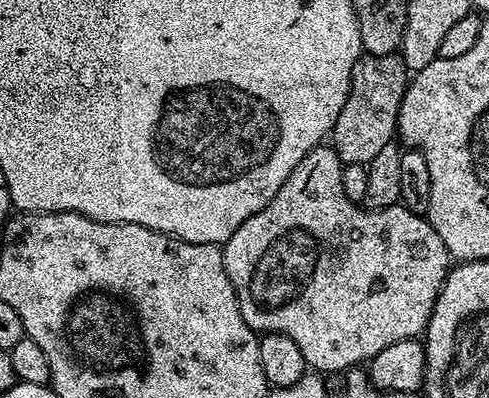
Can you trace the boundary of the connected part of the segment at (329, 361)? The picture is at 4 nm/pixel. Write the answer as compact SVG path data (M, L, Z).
M330 145L314 146L305 156L305 160L301 160L301 164L293 168L289 180L281 184L277 196L273 196L268 206L254 214L249 220L245 220L245 224L241 224L241 228L237 228L237 232L233 232L233 236L229 236L229 240L221 246L225 272L235 289L237 304L241 308L241 316L245 324L249 324L249 328L260 335L284 334L289 336L289 340L293 340L293 344L301 348L301 356L305 356L308 367L324 375L335 373L338 375L340 372L362 367L370 363L371 358L377 356L377 352L381 352L381 348L389 348L389 344L397 344L397 340L419 338L426 331L433 312L433 304L437 304L437 296L453 265L452 256L445 248L441 236L437 236L437 232L424 215L409 212L401 204L384 210L369 210L351 202L349 196L345 196L345 188L341 188L344 165Z

